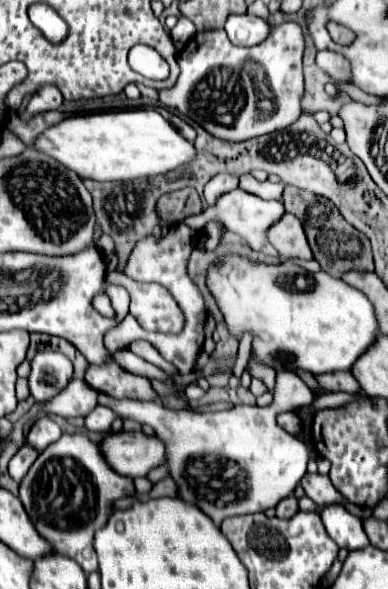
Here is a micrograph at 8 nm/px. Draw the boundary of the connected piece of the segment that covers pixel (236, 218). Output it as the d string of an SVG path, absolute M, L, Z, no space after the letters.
M234 189L234 191L220 195L220 199L211 207L207 207L201 214L186 218L184 223L191 229L200 231L208 221L220 221L228 231L244 237L252 249L260 251L260 249L268 247L268 241L264 239L264 229L268 227L268 221L276 221L276 219L280 219L280 215L284 215L282 201L264 201L252 193Z

